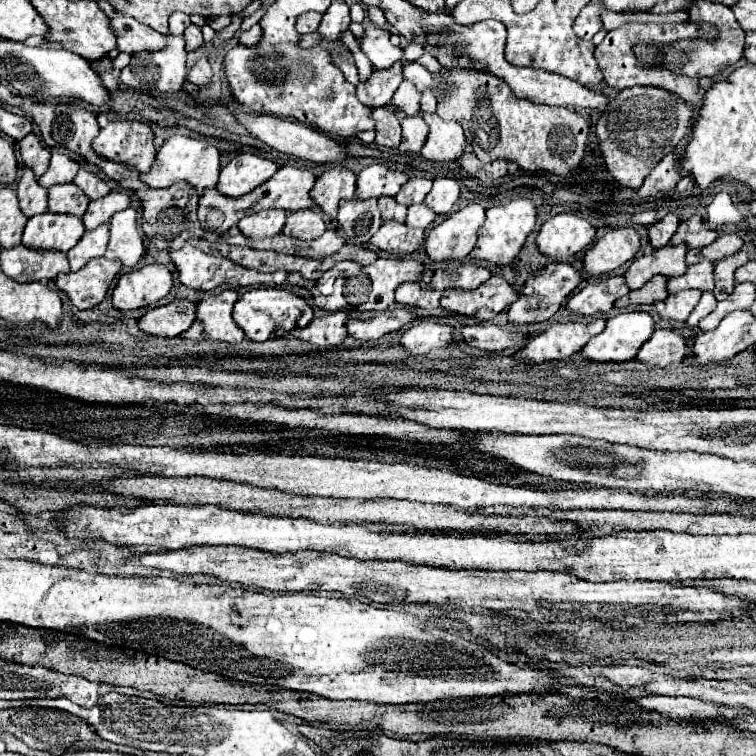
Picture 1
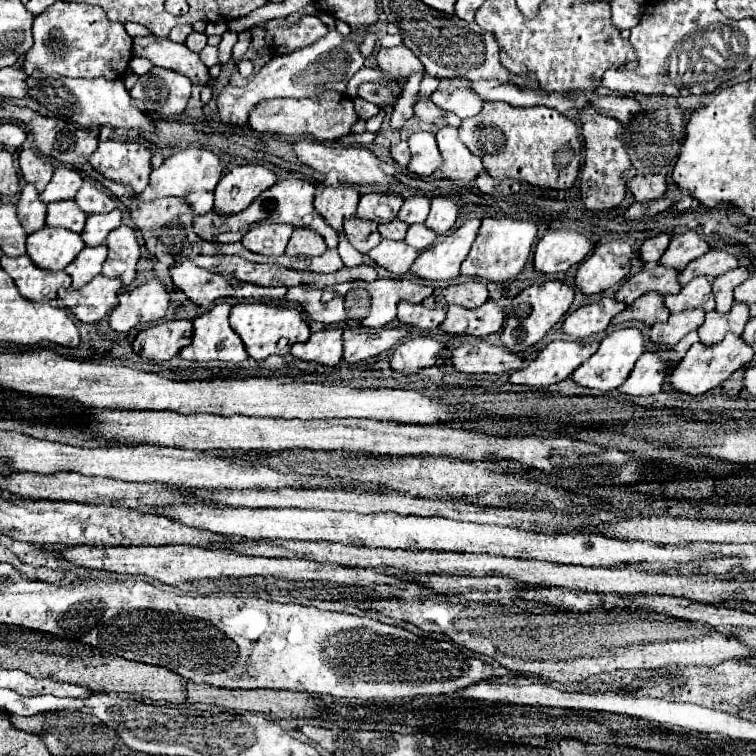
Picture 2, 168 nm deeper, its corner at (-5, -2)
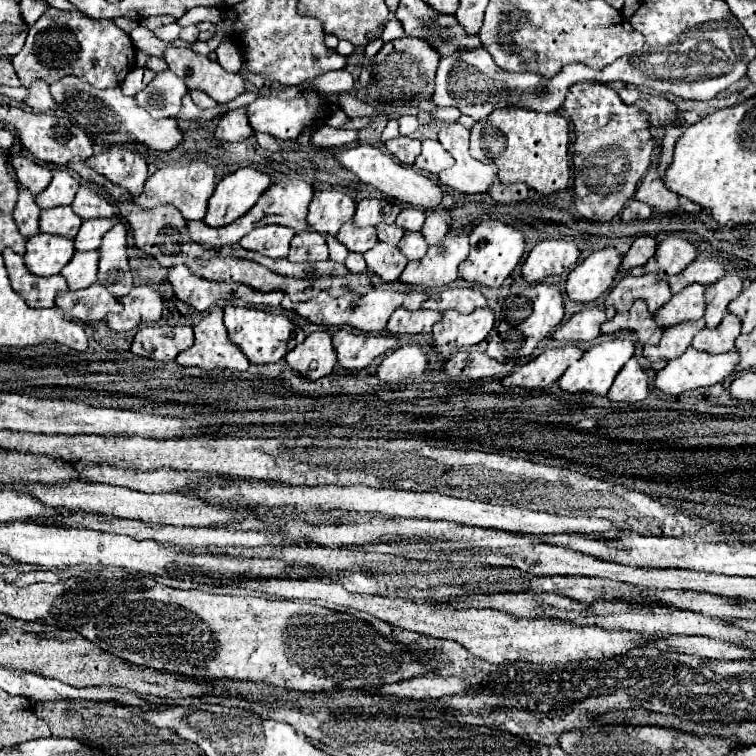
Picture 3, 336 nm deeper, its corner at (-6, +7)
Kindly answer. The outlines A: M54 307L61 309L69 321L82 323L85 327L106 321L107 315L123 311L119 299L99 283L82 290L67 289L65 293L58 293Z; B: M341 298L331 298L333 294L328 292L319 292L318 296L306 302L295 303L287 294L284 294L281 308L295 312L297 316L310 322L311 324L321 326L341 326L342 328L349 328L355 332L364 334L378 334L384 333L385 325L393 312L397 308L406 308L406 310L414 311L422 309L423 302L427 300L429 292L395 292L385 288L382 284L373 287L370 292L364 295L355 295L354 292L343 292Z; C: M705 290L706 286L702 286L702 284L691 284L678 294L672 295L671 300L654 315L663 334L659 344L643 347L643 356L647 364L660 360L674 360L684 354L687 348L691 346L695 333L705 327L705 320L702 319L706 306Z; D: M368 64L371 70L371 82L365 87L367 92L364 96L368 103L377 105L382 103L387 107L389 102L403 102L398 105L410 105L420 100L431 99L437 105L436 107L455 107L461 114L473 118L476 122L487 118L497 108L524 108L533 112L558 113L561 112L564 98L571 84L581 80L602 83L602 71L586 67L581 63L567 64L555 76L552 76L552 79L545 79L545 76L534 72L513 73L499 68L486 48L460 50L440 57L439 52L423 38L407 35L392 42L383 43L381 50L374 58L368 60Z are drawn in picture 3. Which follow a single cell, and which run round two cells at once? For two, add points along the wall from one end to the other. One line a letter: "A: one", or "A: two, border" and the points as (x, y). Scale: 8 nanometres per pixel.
A: one
B: one
C: two, border (701, 319), (676, 323), (662, 330)
D: two, border (440, 57), (433, 78), (434, 87), (431, 99)

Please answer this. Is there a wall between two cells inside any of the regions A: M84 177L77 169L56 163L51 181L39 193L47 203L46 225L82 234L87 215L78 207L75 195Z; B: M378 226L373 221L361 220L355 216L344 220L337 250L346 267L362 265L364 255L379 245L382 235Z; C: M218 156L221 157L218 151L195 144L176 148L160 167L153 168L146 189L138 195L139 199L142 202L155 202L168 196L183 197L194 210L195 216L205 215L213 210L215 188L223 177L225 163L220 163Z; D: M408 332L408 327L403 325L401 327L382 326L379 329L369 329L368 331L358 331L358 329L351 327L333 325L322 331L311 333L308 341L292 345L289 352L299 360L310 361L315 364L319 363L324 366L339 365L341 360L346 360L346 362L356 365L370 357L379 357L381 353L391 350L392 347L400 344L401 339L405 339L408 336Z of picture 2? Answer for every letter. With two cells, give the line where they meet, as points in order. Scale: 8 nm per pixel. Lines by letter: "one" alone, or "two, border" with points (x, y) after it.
A: two, border (74, 199), (54, 200), (47, 204)
B: two, border (343, 231), (346, 239), (359, 252), (364, 254)
C: one
D: two, border (344, 327), (342, 330), (343, 359)

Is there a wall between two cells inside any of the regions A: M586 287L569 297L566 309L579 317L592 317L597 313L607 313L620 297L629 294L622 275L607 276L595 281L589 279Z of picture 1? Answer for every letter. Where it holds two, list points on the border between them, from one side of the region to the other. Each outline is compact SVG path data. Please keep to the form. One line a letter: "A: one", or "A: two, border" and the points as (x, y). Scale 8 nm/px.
A: one

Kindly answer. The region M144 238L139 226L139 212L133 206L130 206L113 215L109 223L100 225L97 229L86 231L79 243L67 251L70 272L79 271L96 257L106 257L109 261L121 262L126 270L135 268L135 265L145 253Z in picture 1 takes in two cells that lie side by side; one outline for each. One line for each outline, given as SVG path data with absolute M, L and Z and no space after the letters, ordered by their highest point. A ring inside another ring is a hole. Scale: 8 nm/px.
M130 206L113 215L108 226L110 238L104 257L109 261L121 262L126 270L135 268L145 253L145 237L139 226L139 212Z
M109 223L86 231L77 245L67 251L70 272L76 272L96 257L104 257L110 238Z

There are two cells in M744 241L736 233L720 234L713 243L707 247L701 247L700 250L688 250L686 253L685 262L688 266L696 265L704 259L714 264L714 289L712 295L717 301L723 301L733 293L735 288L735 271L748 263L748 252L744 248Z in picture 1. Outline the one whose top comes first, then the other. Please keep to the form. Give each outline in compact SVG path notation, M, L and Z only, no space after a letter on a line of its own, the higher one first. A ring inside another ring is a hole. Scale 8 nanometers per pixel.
M723 233L707 247L701 247L700 250L688 250L685 262L688 266L692 266L707 259L714 264L740 251L744 248L743 243L744 241L736 233Z
M745 248L726 259L714 263L714 289L712 295L717 301L723 301L733 293L735 288L735 271L748 263L748 252Z

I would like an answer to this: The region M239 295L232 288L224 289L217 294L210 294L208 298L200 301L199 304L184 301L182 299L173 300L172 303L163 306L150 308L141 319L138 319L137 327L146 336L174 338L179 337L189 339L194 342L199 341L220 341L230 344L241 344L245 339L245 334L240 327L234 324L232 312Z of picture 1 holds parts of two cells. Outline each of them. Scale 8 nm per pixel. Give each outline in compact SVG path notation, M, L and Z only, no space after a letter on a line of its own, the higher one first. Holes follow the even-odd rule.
M232 288L224 289L217 294L196 304L195 319L181 338L194 342L220 341L230 344L241 344L245 334L234 324L232 312L239 295Z
M182 299L172 303L150 308L141 319L137 327L146 336L174 338L182 335L193 324L196 304Z

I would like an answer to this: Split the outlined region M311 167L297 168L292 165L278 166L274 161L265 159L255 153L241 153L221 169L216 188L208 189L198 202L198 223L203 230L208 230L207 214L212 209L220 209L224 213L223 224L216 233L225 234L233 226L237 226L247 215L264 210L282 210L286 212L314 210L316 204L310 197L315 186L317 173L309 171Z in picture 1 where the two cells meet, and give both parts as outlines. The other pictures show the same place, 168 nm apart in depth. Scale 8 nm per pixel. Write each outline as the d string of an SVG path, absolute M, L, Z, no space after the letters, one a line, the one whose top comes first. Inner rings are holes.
M241 153L221 169L217 191L225 198L237 198L251 193L268 181L279 166L255 153Z
M292 165L280 166L275 174L273 174L268 181L256 187L256 190L237 198L225 198L216 188L208 189L198 202L198 223L203 230L208 230L206 220L208 217L207 214L210 213L212 209L220 209L220 211L224 213L225 219L221 227L216 229L216 233L222 235L225 234L227 230L231 229L231 227L237 226L245 216L252 215L252 213L257 213L259 211L282 210L291 212L314 210L317 206L313 199L311 199L310 192L312 187L315 186L317 173L313 175L313 173L309 171L310 169L311 167L309 166L306 168L297 168Z

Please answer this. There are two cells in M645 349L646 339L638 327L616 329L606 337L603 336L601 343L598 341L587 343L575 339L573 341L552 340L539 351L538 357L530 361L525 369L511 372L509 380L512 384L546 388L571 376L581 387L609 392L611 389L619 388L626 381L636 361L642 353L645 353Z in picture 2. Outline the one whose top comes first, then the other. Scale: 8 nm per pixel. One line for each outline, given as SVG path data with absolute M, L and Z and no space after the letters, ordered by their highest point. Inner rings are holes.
M638 327L616 329L616 331L608 333L606 337L603 336L596 352L587 361L584 361L580 367L577 367L571 377L581 387L609 392L611 389L619 388L626 381L636 361L642 353L645 353L645 349L646 339Z
M555 340L539 351L538 357L525 369L509 374L512 384L523 384L535 388L546 388L572 376L577 367L592 356L600 342L587 343L581 340Z

